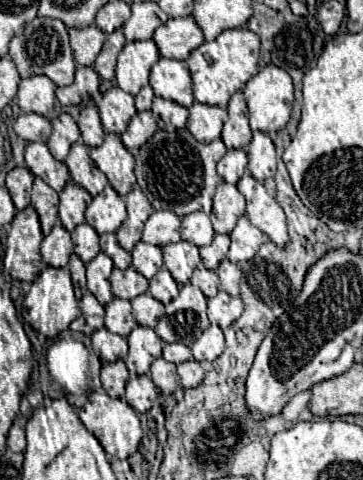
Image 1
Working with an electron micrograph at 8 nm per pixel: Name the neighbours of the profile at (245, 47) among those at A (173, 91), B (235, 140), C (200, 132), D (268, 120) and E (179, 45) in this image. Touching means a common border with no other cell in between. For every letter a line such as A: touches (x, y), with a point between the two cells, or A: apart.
A: touches (191, 80)
B: touches (231, 96)
C: touches (210, 104)
D: touches (251, 77)
E: touches (194, 49)

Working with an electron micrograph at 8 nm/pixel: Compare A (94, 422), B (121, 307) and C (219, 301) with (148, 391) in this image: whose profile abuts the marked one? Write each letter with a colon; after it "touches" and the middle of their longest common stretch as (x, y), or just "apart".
A: touches (130, 405)
B: apart
C: apart

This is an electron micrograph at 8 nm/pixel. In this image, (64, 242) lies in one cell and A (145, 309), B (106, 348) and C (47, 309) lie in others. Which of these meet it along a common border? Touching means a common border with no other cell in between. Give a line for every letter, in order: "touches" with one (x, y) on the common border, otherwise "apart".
A: apart
B: apart
C: touches (56, 267)

